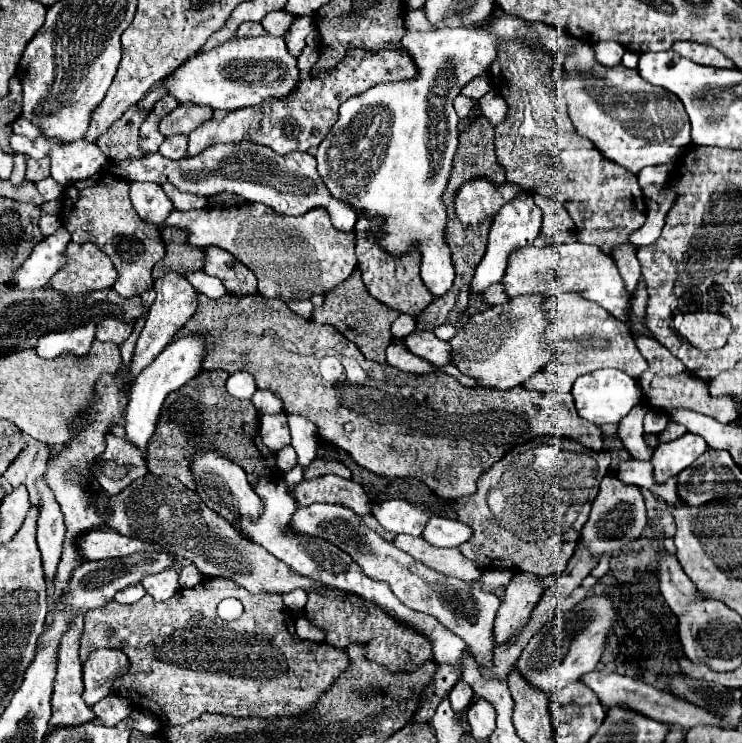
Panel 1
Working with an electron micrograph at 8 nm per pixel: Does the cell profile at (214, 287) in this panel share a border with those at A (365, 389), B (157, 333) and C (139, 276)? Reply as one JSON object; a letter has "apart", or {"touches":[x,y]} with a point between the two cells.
{"A":{"touches":[212,297]},"B":{"touches":[191,284]},"C":"apart"}

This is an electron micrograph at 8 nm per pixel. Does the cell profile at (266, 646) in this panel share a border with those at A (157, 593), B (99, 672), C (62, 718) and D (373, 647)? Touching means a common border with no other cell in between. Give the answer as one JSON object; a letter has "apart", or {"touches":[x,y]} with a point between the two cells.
{"A":{"touches":[160,601]},"B":{"touches":[115,649]},"C":{"touches":[79,641]},"D":{"touches":[333,646]}}

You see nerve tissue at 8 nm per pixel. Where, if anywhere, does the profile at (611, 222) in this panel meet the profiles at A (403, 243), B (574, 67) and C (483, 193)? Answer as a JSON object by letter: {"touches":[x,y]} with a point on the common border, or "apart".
{"A":{"touches":[521,43]},"B":{"touches":[595,145]},"C":{"touches":[516,184]}}

